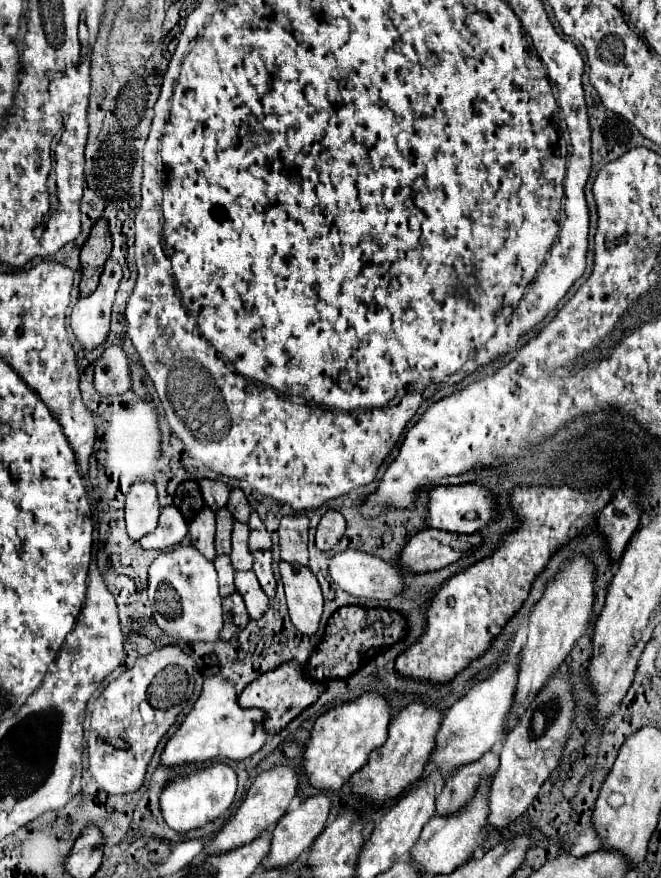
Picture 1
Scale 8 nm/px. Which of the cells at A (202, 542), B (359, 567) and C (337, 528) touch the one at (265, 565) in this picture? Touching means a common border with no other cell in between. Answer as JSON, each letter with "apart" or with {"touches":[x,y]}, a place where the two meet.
{"A":"apart","B":"apart","C":"apart"}

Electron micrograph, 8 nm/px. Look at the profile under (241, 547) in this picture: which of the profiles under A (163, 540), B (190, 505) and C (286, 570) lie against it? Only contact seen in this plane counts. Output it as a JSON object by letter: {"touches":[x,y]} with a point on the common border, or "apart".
{"A":"apart","B":"apart","C":"apart"}

